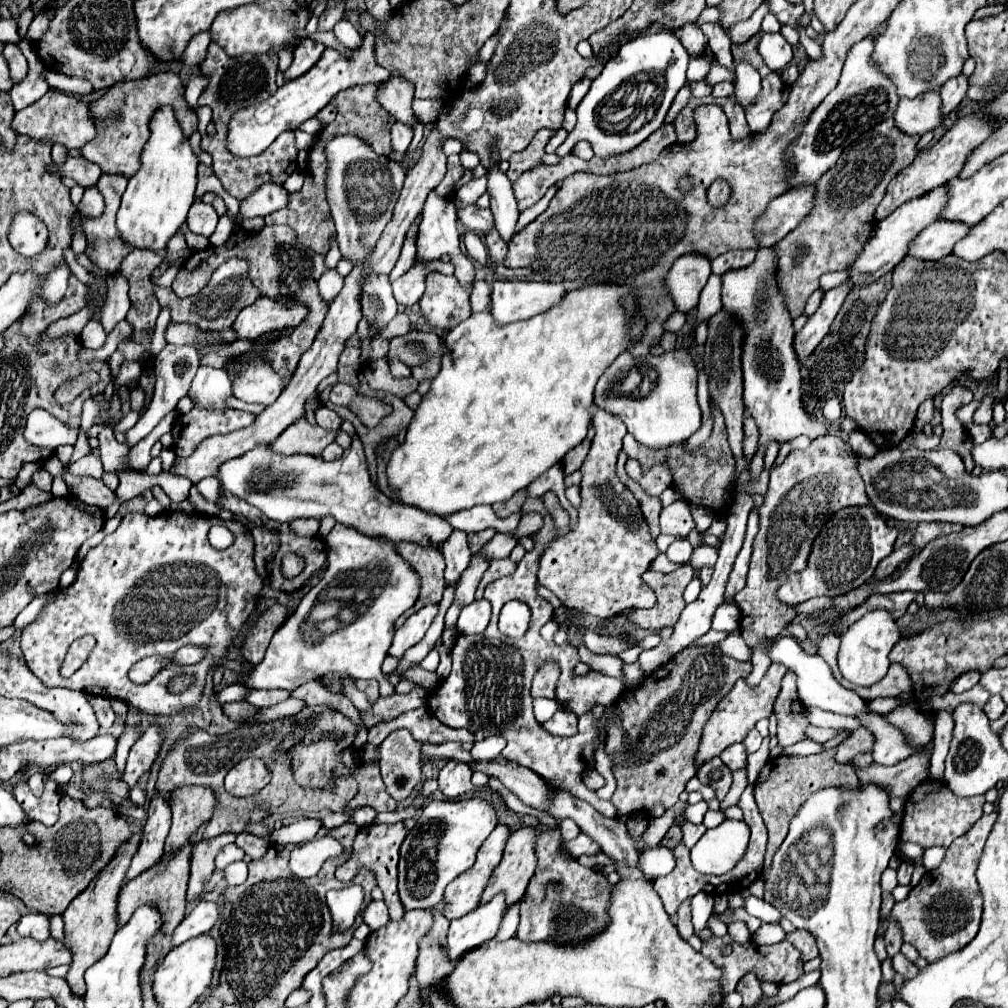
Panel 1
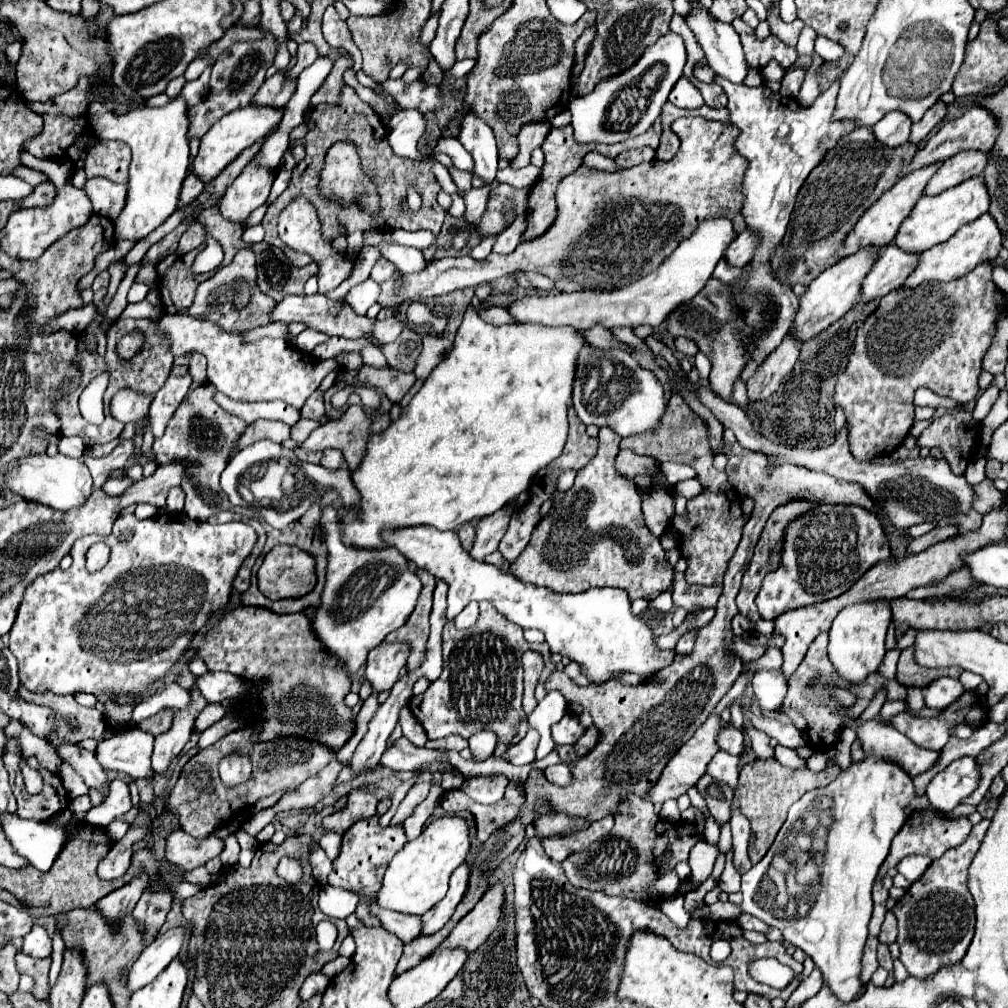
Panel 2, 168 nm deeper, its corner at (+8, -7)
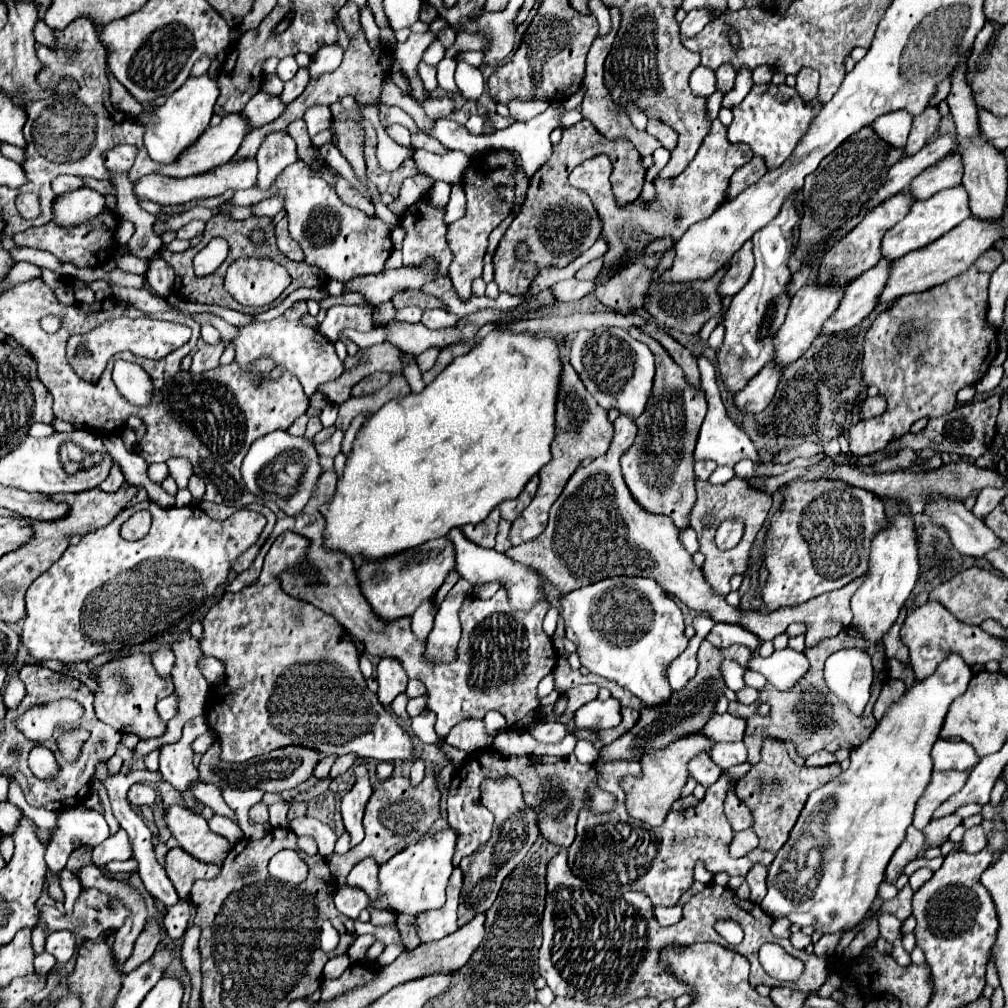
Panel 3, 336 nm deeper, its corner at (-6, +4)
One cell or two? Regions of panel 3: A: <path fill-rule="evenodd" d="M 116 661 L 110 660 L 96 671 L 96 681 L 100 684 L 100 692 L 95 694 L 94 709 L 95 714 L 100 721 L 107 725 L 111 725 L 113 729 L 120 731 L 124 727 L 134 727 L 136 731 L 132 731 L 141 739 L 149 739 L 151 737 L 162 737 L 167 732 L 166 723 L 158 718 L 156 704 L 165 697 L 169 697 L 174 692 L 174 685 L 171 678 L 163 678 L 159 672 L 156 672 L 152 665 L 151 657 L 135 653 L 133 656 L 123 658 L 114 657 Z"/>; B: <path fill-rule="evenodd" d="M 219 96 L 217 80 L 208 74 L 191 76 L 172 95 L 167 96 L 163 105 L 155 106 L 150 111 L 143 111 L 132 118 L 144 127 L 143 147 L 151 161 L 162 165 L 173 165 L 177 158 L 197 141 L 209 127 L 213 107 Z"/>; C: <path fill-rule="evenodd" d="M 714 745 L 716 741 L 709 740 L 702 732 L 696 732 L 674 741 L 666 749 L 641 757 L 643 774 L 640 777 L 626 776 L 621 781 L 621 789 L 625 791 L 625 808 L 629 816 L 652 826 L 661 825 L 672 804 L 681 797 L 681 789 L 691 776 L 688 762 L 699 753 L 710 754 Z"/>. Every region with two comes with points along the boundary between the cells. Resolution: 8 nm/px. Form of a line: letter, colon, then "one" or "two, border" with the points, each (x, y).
A: one
B: one
C: one

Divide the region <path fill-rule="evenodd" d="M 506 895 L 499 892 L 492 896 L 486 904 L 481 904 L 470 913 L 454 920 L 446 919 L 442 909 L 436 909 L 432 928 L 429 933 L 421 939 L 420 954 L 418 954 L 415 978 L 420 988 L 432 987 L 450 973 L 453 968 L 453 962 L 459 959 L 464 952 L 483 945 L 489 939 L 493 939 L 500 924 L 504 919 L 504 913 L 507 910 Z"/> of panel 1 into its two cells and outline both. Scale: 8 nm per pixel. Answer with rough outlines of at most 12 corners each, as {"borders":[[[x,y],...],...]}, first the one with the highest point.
{"borders":[[[499,892],[486,904],[451,920],[452,962],[493,939],[507,910]],[[436,909],[421,939],[415,978],[432,987],[450,973],[451,920]]]}

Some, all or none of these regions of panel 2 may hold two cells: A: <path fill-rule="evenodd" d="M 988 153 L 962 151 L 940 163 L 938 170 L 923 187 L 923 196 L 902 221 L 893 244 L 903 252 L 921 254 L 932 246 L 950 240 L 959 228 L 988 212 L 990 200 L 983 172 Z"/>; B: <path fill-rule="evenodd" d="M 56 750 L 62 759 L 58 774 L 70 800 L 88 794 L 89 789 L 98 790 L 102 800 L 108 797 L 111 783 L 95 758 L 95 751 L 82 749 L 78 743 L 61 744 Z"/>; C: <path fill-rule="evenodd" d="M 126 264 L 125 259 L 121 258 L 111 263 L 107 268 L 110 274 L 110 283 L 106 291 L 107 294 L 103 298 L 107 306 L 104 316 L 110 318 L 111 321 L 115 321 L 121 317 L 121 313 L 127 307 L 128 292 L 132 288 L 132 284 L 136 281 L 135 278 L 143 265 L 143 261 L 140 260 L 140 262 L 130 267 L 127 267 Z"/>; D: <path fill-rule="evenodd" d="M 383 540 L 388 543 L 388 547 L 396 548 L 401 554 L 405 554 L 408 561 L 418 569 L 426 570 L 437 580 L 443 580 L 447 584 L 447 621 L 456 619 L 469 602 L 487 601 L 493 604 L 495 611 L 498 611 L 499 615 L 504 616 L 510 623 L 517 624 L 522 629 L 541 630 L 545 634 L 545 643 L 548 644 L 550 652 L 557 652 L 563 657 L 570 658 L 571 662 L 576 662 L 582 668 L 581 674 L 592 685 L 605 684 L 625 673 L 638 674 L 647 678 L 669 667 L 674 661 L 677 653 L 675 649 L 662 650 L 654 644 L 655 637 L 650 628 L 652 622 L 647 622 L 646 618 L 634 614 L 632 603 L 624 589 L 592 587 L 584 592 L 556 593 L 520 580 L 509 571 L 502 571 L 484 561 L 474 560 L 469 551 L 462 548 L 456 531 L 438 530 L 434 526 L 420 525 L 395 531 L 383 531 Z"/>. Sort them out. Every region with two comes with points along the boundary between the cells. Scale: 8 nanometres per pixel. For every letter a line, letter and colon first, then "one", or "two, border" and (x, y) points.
A: two, border (981, 176), (969, 177), (936, 195), (923, 195)
B: two, border (62, 759), (64, 758), (73, 767), (88, 789)
C: two, border (128, 267), (117, 286), (107, 305)
D: one

